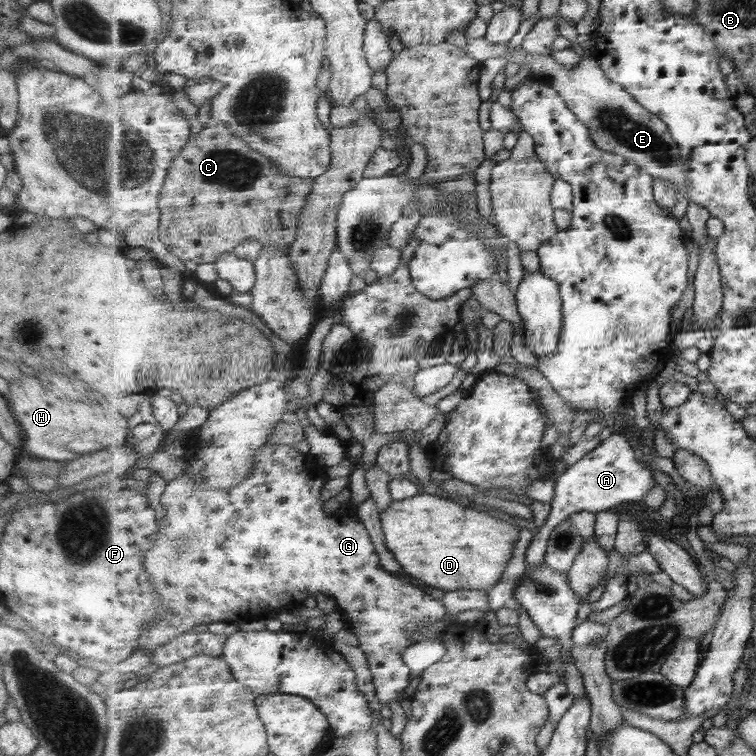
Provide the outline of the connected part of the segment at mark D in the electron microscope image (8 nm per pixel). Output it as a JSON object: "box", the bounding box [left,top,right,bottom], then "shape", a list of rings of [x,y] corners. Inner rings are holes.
{"box":[380,493,520,592],"shape":[[[426,493],[406,500],[394,500],[389,509],[381,513],[380,518],[387,547],[395,554],[396,561],[403,565],[407,576],[444,592],[490,590],[501,580],[507,563],[514,558],[514,551],[520,540],[519,526],[493,518],[482,512],[481,507],[474,508],[457,500],[444,500],[440,496]]]}

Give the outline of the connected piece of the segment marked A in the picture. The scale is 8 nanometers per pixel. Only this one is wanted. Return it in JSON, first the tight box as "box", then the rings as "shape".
{"box":[526,434,656,566],"shape":[[[612,434],[602,441],[593,452],[586,454],[555,482],[556,498],[552,504],[552,512],[547,522],[534,535],[534,540],[527,550],[526,563],[528,566],[539,566],[539,564],[545,563],[551,532],[573,514],[583,511],[591,511],[597,514],[602,511],[609,511],[619,504],[625,504],[625,502],[643,503],[656,483],[653,473],[641,464],[637,459],[635,450],[629,444],[629,440],[621,434]]]}

